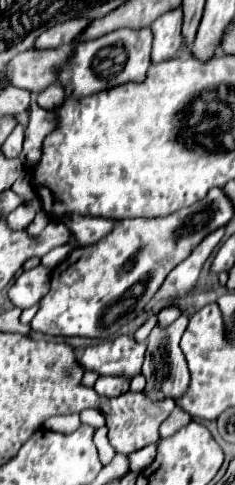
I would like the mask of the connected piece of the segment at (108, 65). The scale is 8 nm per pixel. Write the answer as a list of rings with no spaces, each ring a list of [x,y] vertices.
[[[121,28],[101,36],[101,40],[89,42],[87,52],[75,52],[75,56],[65,62],[59,74],[65,94],[83,98],[125,82],[141,82],[151,64],[151,58],[149,58],[151,40],[153,40],[153,34],[149,28],[141,28],[137,32],[131,28]]]

